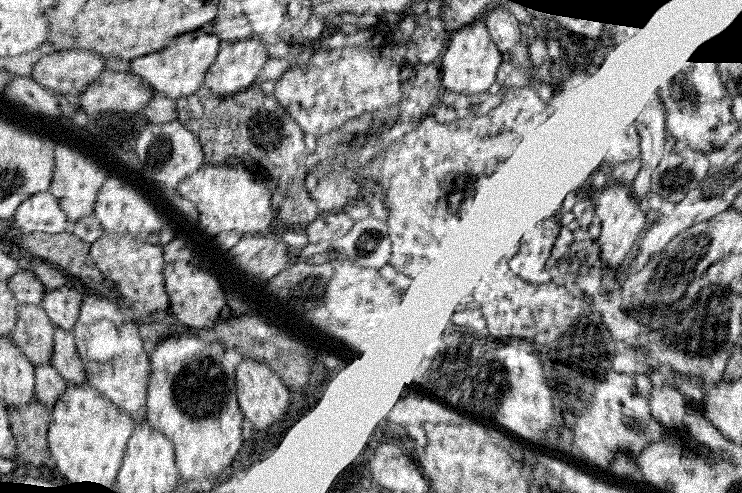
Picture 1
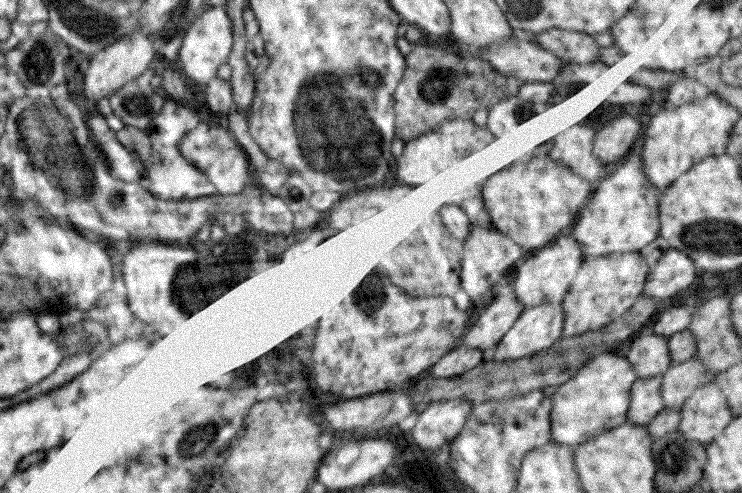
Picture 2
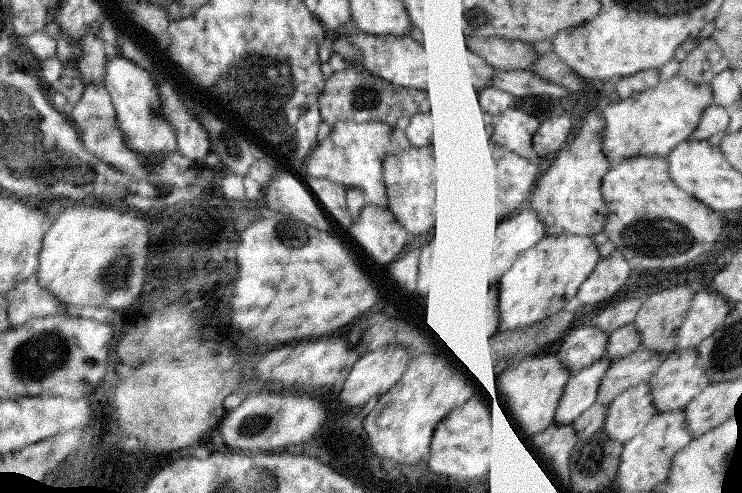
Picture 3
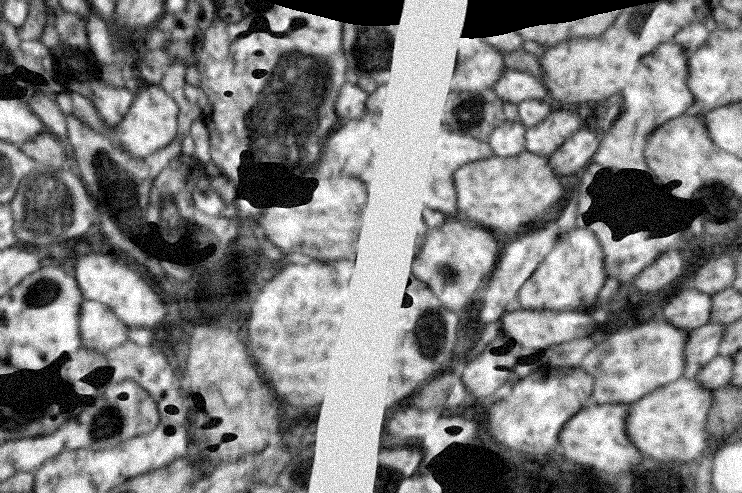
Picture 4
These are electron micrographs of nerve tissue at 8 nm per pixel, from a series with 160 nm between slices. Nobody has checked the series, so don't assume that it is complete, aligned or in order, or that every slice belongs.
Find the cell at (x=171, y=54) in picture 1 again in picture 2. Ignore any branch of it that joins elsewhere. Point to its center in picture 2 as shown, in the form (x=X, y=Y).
(x=478, y=20)

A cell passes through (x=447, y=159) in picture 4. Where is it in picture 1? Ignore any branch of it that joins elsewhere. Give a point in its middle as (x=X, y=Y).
(x=229, y=201)

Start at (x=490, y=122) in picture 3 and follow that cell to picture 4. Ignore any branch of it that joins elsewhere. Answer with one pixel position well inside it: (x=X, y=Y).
(x=509, y=140)

